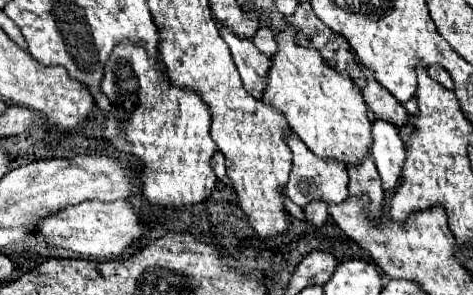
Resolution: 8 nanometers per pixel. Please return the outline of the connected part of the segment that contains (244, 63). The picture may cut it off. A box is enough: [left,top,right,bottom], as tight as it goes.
[219,27,271,99]

